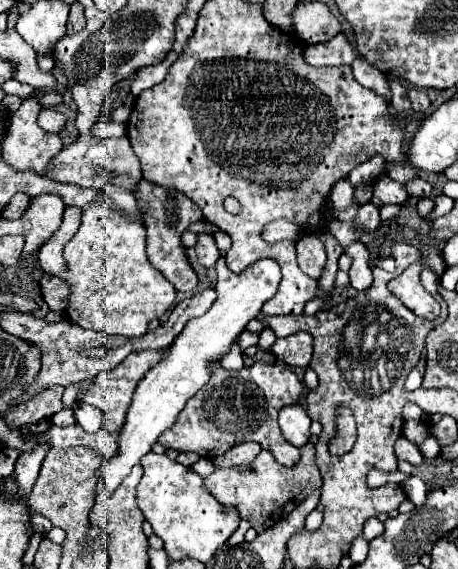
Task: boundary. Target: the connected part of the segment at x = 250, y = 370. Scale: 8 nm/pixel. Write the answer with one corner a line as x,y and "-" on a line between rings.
258,361
242,371
224,371
216,365
212,381
208,381
192,401
188,401
176,423
160,435
160,443
168,449
194,451
200,457
214,459
238,443
256,441
262,449
270,451
280,465
292,467
300,461
300,449
284,439
278,425
278,411
288,405
296,405
302,389
300,379
288,367

